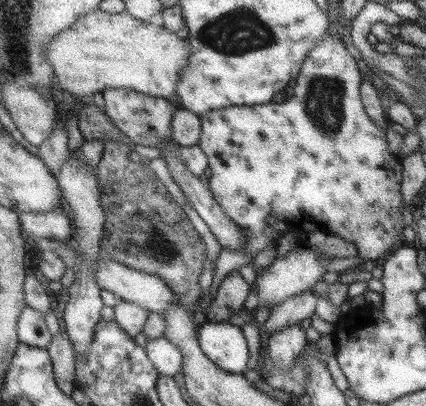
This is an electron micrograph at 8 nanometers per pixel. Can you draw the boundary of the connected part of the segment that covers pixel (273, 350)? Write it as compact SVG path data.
M299 323L277 328L268 335L267 340L267 353L282 368L288 368L292 364L295 356L301 352L307 341Z

